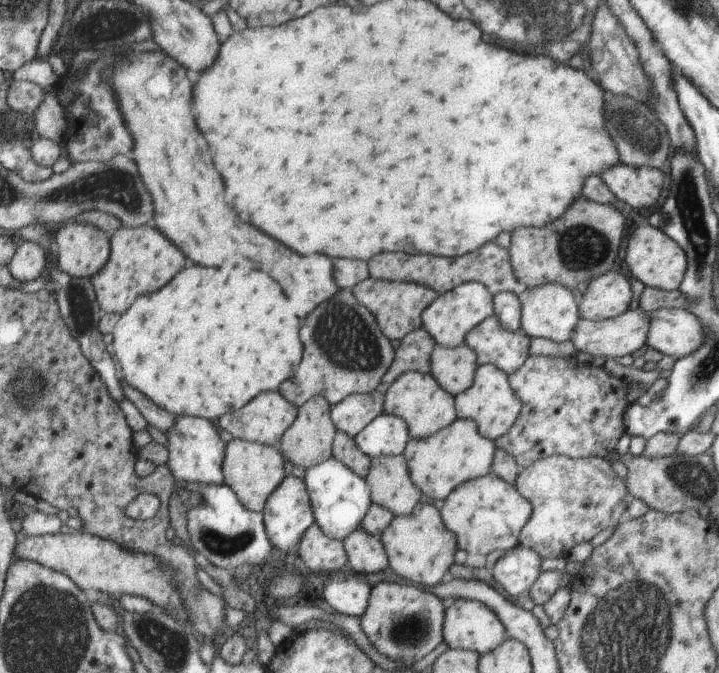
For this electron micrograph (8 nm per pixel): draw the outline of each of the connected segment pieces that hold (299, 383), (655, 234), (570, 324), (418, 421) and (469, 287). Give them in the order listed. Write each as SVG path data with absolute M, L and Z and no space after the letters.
M339 290L325 304L309 312L301 326L301 340L305 340L305 356L301 356L297 364L301 368L295 366L293 377L286 379L295 388L285 380L277 386L285 401L297 407L315 395L324 396L329 404L334 405L353 393L381 392L384 376L398 351L398 348L393 348L393 340L384 335L372 313L359 304L349 290Z
M648 222L637 226L632 232L625 248L625 264L629 266L631 276L636 278L645 287L655 287L670 291L679 288L681 278L687 272L689 260L685 256L684 249L680 247L657 226L650 225Z
M542 284L540 287L524 288L518 295L520 302L520 330L534 339L549 339L556 343L567 343L576 328L577 304L570 289L564 285Z
M407 371L399 375L385 392L382 392L382 410L409 420L408 432L413 432L413 439L425 438L437 431L443 430L449 424L455 422L455 411L453 398L442 389L429 372Z
M467 281L453 287L451 291L437 296L437 304L425 312L425 324L423 327L436 344L442 347L457 347L464 342L466 334L482 320L491 316L494 311L494 302L491 302L488 288L477 281Z

